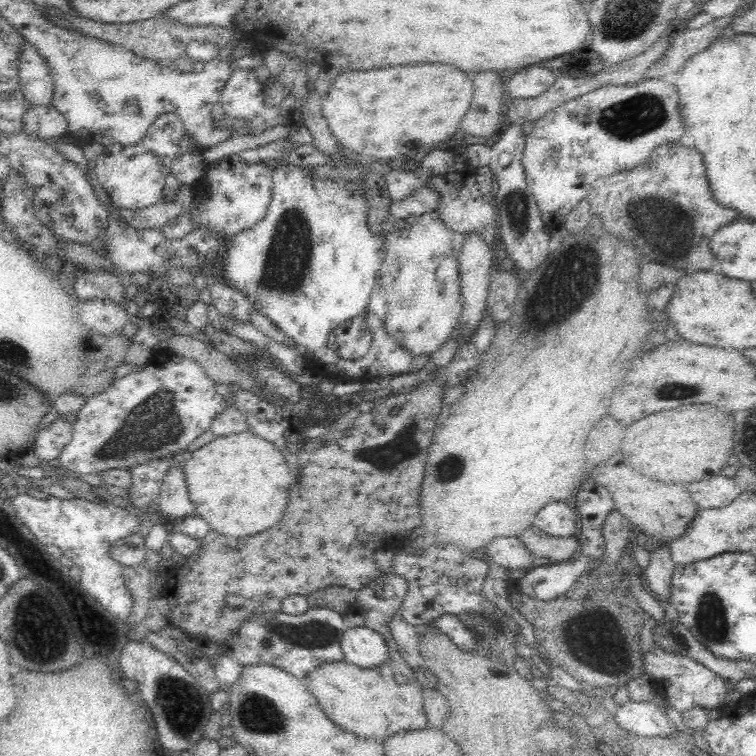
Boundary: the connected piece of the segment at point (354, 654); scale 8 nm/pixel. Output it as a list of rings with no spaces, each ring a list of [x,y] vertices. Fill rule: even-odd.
[[[364,625],[346,628],[340,646],[344,660],[360,668],[382,666],[391,657],[384,637]]]

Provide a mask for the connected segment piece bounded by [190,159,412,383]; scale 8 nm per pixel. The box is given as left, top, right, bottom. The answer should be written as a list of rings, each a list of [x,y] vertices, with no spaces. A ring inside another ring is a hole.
[[[280,159],[278,166],[273,169],[274,185],[266,216],[254,227],[230,238],[216,254],[206,256],[204,266],[200,264],[200,268],[190,270],[190,286],[199,292],[209,290],[212,277],[224,277],[226,285],[244,293],[252,310],[256,309],[280,329],[286,339],[292,340],[290,348],[303,359],[305,370],[319,372],[336,383],[364,383],[386,374],[396,376],[407,373],[412,362],[410,353],[400,343],[396,343],[382,327],[382,322],[368,310],[368,298],[386,258],[386,245],[382,235],[372,234],[368,228],[366,195],[360,189],[360,179],[352,182],[334,182],[329,178],[316,180],[308,172],[308,169],[292,166]],[[356,316],[367,320],[372,333],[371,349],[358,362],[340,358],[327,341],[335,328]]]

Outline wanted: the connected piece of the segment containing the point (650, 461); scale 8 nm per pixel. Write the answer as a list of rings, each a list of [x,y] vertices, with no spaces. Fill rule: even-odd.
[[[710,404],[678,406],[674,410],[652,414],[628,426],[624,430],[620,450],[632,466],[660,482],[696,482],[708,474],[718,474],[724,460],[728,458],[732,448],[732,424],[728,424],[730,420],[732,416],[726,412],[716,412],[714,416],[714,408]]]

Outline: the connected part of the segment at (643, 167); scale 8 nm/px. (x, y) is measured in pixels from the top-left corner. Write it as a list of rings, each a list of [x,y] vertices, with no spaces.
[[[679,142],[669,143],[666,148],[656,148],[648,160],[644,159],[635,168],[600,178],[594,182],[586,197],[590,205],[590,216],[597,216],[602,222],[603,232],[610,232],[612,238],[632,245],[640,258],[660,265],[680,269],[688,274],[710,271],[716,268],[710,252],[709,242],[717,230],[736,221],[736,212],[724,208],[712,197],[704,162],[698,150]]]

